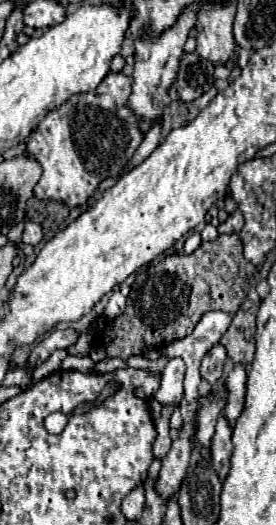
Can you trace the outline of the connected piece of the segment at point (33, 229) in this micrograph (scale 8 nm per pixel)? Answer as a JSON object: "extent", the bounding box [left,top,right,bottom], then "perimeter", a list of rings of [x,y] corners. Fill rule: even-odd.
{"extent":[22,221,44,245],"perimeter":[[[26,221],[26,229],[24,229],[24,235],[22,235],[22,241],[28,243],[28,245],[38,245],[44,237],[44,231],[42,231],[42,225],[40,223],[34,223],[34,221]]]}

